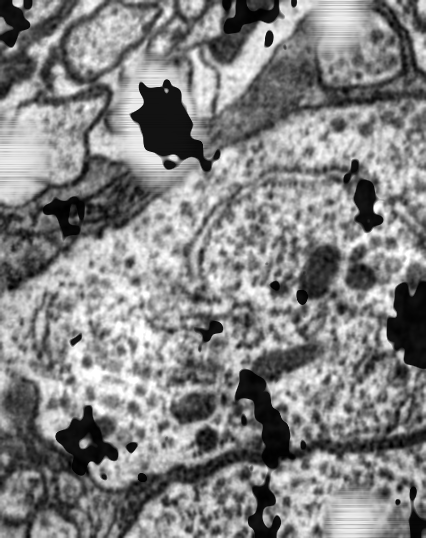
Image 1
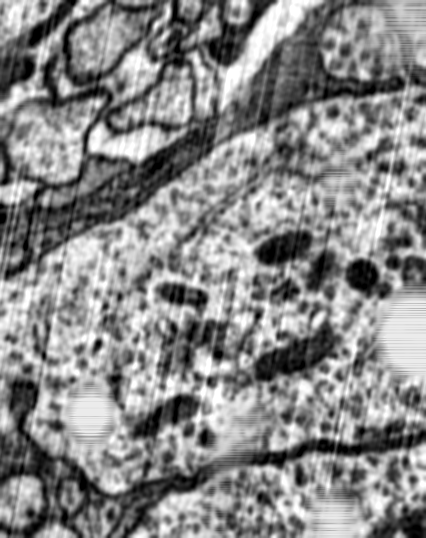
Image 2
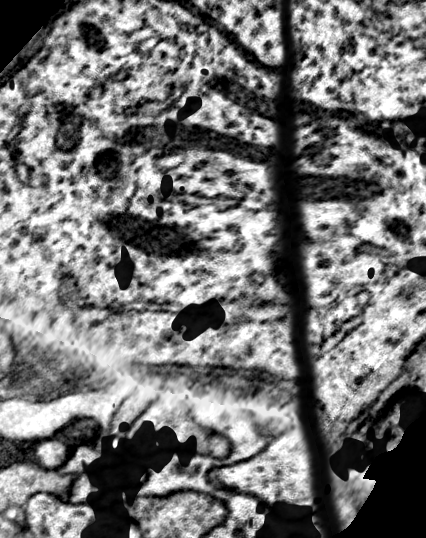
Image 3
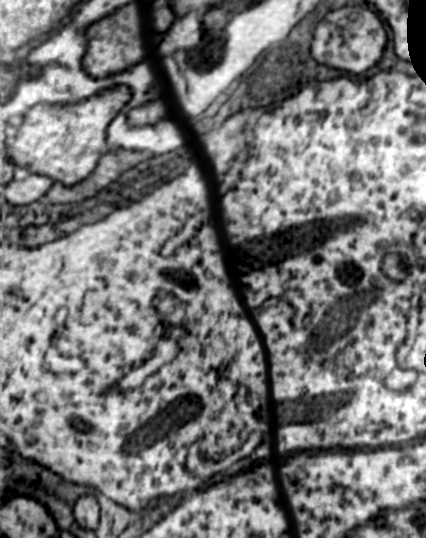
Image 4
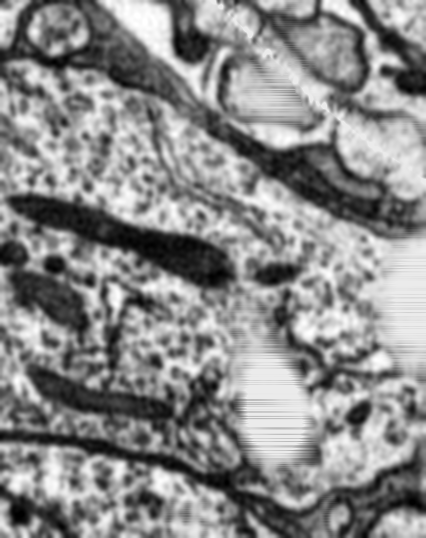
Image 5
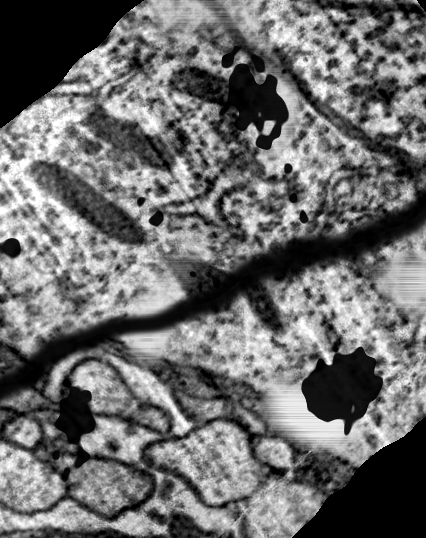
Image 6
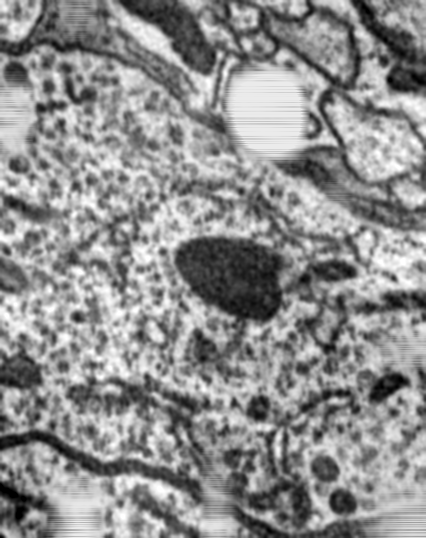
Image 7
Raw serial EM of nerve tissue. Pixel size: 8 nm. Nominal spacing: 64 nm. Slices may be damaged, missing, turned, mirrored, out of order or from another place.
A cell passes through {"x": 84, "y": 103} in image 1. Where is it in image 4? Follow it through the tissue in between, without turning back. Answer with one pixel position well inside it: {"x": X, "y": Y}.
{"x": 61, "y": 141}

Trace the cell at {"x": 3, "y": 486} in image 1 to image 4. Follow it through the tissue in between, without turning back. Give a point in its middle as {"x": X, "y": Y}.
{"x": 25, "y": 522}

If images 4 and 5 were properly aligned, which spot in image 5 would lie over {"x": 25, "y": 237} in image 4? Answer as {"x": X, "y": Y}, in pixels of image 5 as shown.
{"x": 403, "y": 233}

